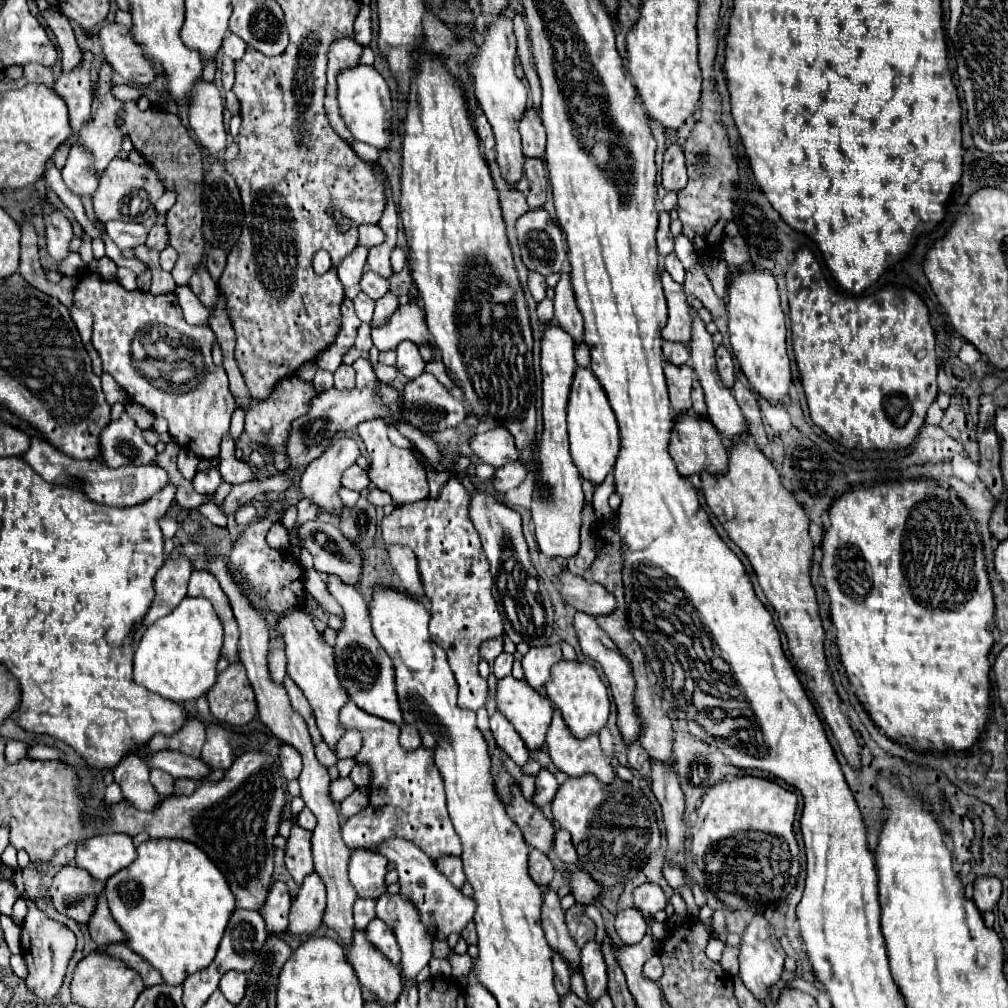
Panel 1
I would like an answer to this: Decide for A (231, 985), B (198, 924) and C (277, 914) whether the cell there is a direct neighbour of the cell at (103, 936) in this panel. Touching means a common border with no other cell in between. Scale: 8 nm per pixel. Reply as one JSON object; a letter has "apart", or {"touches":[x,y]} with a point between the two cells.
{"A":"apart","B":{"touches":[114,918]},"C":"apart"}

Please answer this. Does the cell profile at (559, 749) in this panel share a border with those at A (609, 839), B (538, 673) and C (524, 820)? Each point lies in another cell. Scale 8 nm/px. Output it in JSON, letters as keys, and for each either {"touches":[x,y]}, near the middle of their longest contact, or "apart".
{"A":{"touches":[595,777]},"B":"apart","C":"apart"}

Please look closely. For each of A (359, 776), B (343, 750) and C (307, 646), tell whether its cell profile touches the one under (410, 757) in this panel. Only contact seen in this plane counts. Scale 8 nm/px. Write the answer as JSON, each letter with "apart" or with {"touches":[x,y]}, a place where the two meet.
{"A":{"touches":[371,771]},"B":{"touches":[362,738]},"C":{"touches":[339,716]}}

